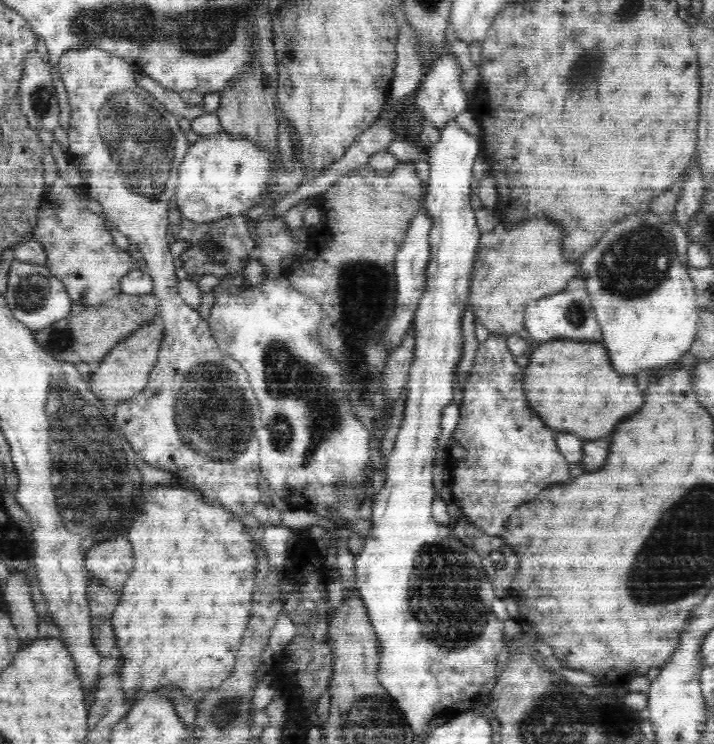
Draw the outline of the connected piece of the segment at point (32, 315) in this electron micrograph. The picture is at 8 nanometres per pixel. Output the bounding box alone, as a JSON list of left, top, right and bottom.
[4,259,73,332]

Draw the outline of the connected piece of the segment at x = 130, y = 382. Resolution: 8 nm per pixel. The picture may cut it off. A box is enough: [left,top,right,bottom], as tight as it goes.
[89,324,164,403]

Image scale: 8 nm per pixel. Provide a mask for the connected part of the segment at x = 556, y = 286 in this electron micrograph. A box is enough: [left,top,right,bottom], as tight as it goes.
[469,218,580,335]

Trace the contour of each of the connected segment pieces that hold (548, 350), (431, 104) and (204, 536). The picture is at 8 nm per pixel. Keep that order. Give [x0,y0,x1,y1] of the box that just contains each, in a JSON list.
[[524,341,644,440],[411,49,472,130],[111,480,260,703]]

